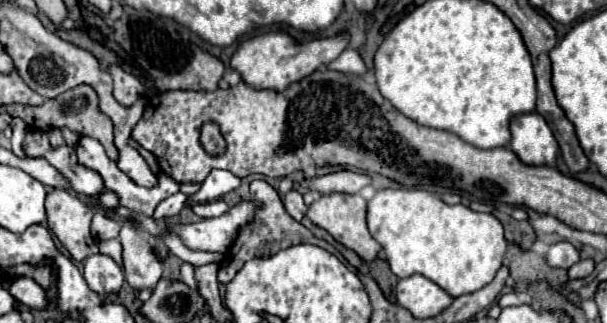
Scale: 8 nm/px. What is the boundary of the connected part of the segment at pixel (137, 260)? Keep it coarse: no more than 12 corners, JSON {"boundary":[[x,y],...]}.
{"boundary":[[124,223],[124,277],[132,289],[154,289],[162,261],[152,239]]}

